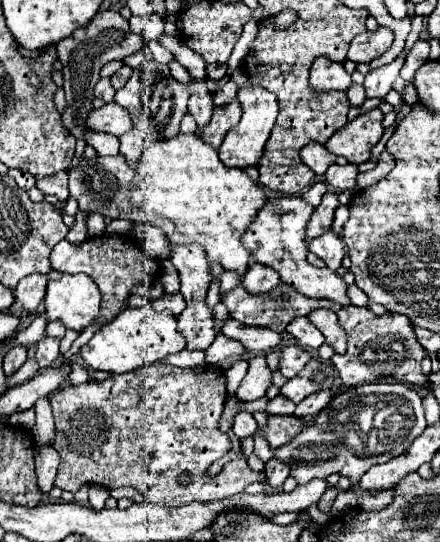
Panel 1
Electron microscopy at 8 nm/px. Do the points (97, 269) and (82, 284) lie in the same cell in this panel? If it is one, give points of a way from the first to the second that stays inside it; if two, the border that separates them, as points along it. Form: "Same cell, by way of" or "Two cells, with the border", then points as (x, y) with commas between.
Two cells, with the border (61, 273), (87, 274), (99, 287), (102, 298), (98, 316), (94, 319), (92, 325)

